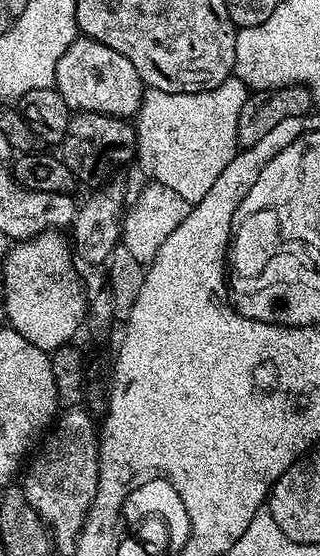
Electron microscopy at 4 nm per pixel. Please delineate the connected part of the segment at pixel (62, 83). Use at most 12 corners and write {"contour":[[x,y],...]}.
{"contour":[[85,36],[60,56],[71,111],[133,119],[144,83],[128,56]]}

